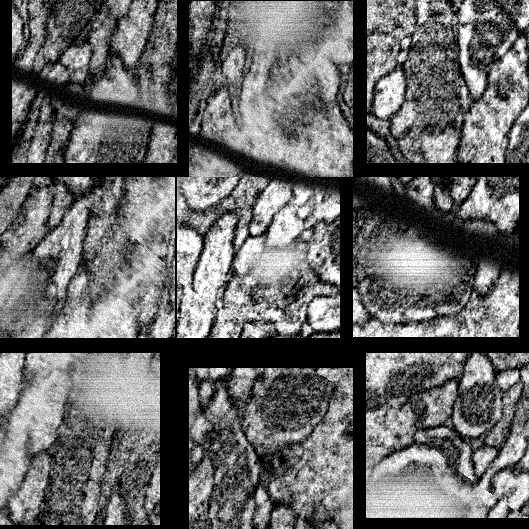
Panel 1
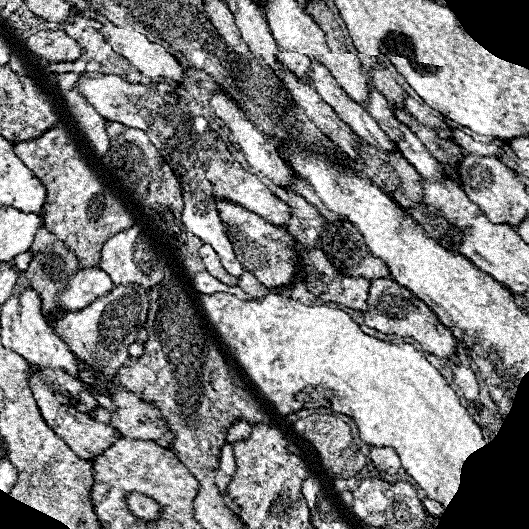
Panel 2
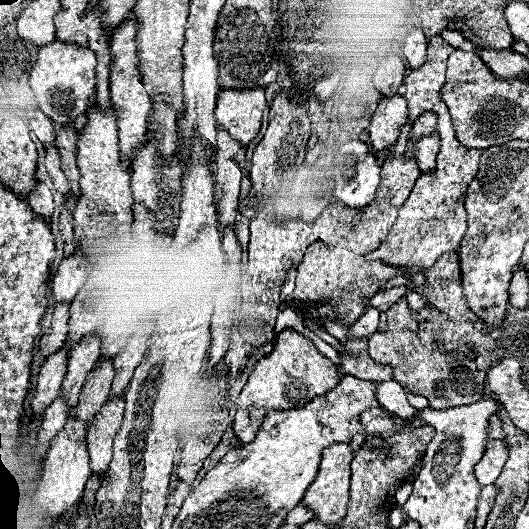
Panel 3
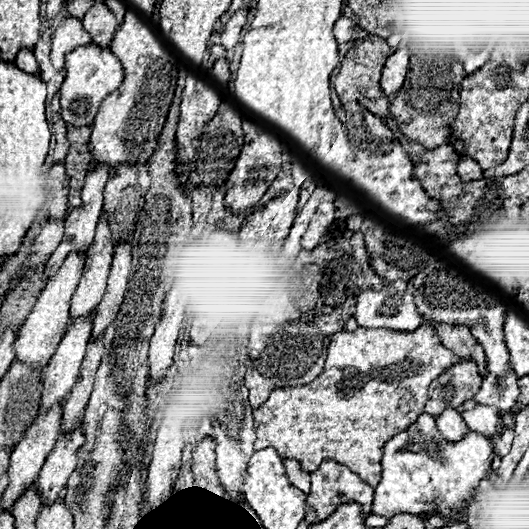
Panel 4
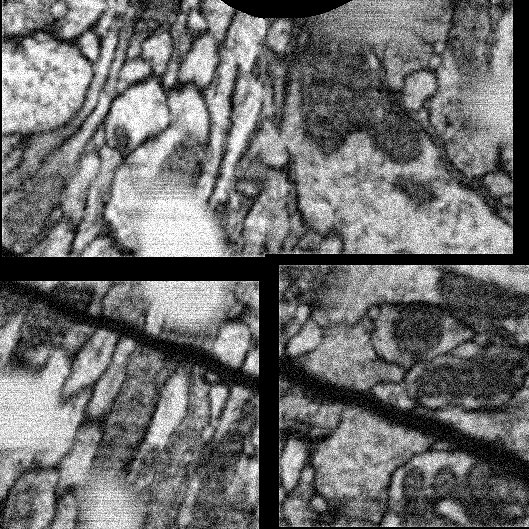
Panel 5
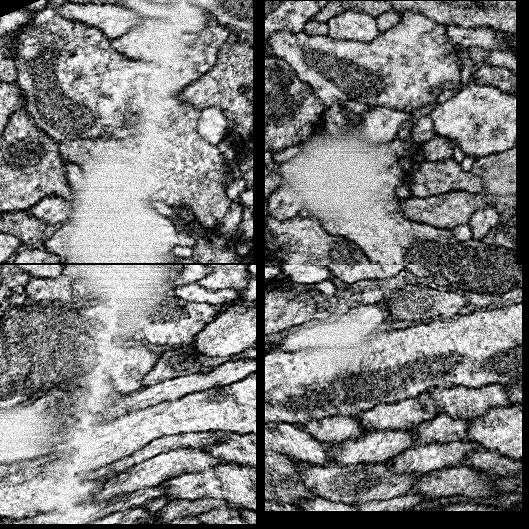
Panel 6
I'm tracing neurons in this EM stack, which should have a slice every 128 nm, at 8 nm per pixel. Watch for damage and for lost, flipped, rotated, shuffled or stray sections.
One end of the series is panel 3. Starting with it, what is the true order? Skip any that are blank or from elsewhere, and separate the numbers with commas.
3, 6, 2, 4, 1, 5

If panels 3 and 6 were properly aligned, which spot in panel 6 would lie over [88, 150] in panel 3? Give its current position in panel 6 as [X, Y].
[172, 499]

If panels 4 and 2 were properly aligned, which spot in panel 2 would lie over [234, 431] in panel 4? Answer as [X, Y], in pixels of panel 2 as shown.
[91, 92]

